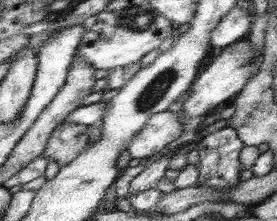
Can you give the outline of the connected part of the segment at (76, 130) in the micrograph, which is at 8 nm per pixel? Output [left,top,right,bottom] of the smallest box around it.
[44,123,91,165]

